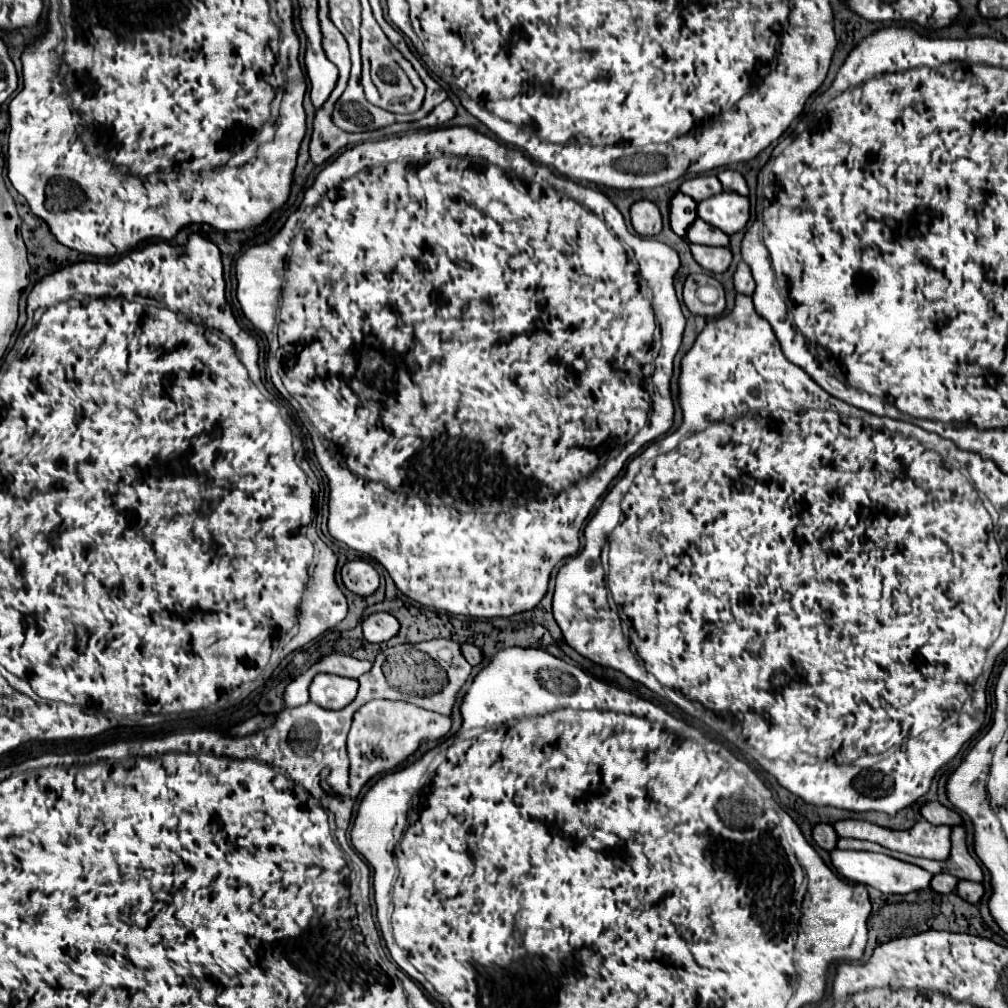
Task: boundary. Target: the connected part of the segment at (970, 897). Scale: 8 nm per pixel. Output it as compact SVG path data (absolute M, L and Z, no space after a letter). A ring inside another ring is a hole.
M959 880L957 882L957 888L955 888L955 892L957 892L957 896L961 896L963 900L967 900L967 902L979 902L981 900L981 896L983 896L983 886L979 884L979 882L969 882L969 880Z

